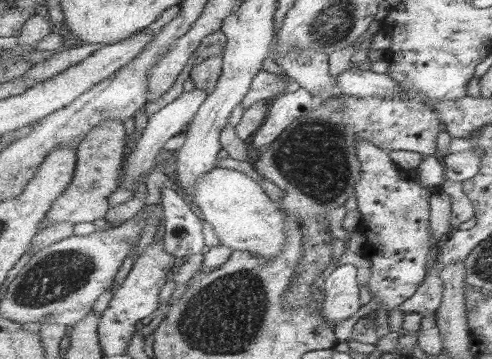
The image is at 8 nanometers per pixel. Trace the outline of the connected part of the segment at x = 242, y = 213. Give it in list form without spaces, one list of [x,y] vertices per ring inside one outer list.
[[[219,168],[209,171],[208,174],[195,182],[195,201],[193,201],[203,214],[204,220],[209,223],[221,245],[227,245],[234,251],[249,251],[262,259],[278,257],[286,246],[286,221],[283,218],[278,203],[269,199],[261,185],[249,175],[229,168]]]

